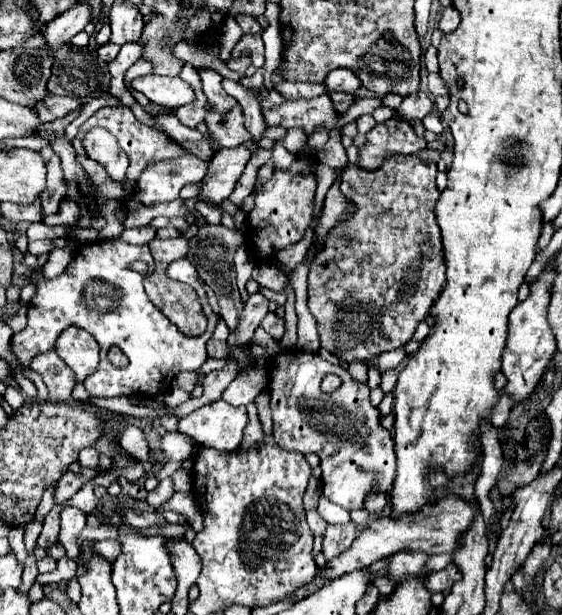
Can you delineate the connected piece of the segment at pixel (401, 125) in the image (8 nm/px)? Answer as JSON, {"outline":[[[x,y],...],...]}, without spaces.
{"outline":[[[392,117],[384,123],[376,123],[368,133],[366,133],[368,143],[360,147],[360,161],[358,165],[362,169],[374,171],[382,167],[382,161],[388,153],[418,153],[420,149],[426,147],[426,141],[420,139],[410,123],[402,117]]]}

